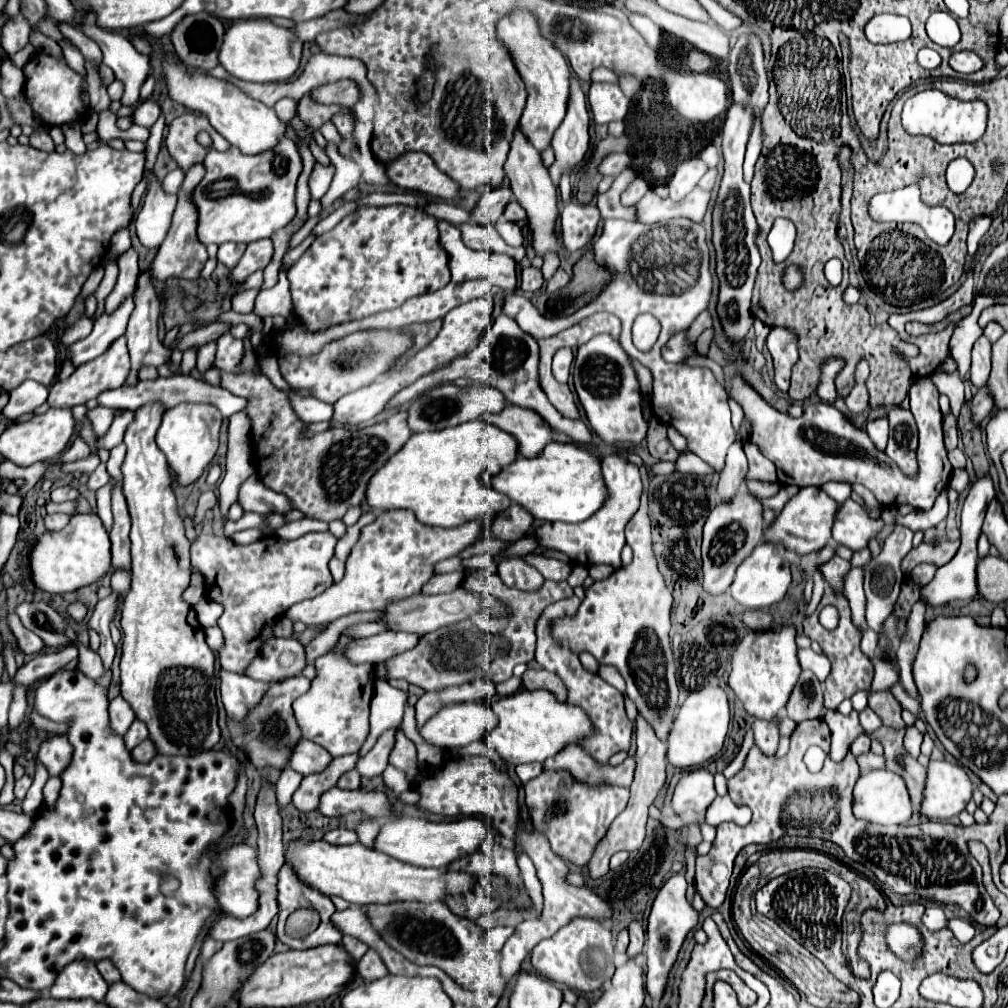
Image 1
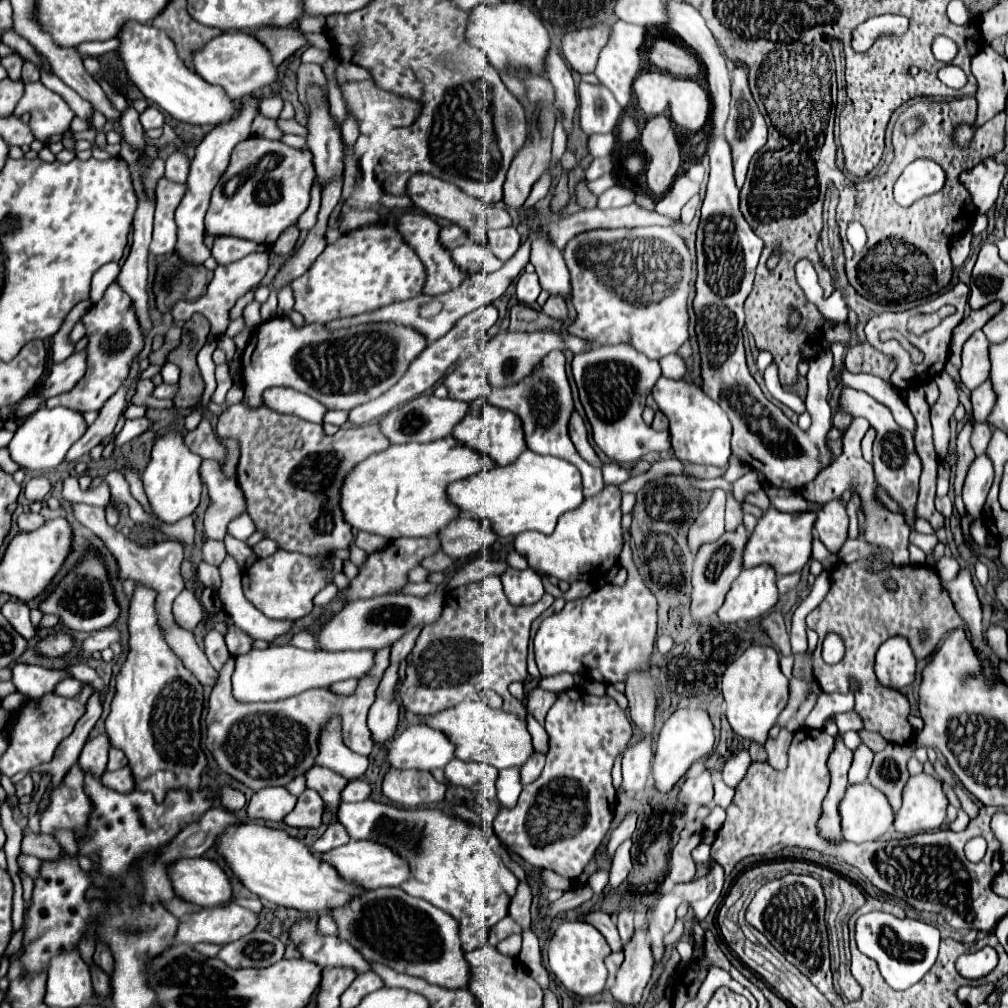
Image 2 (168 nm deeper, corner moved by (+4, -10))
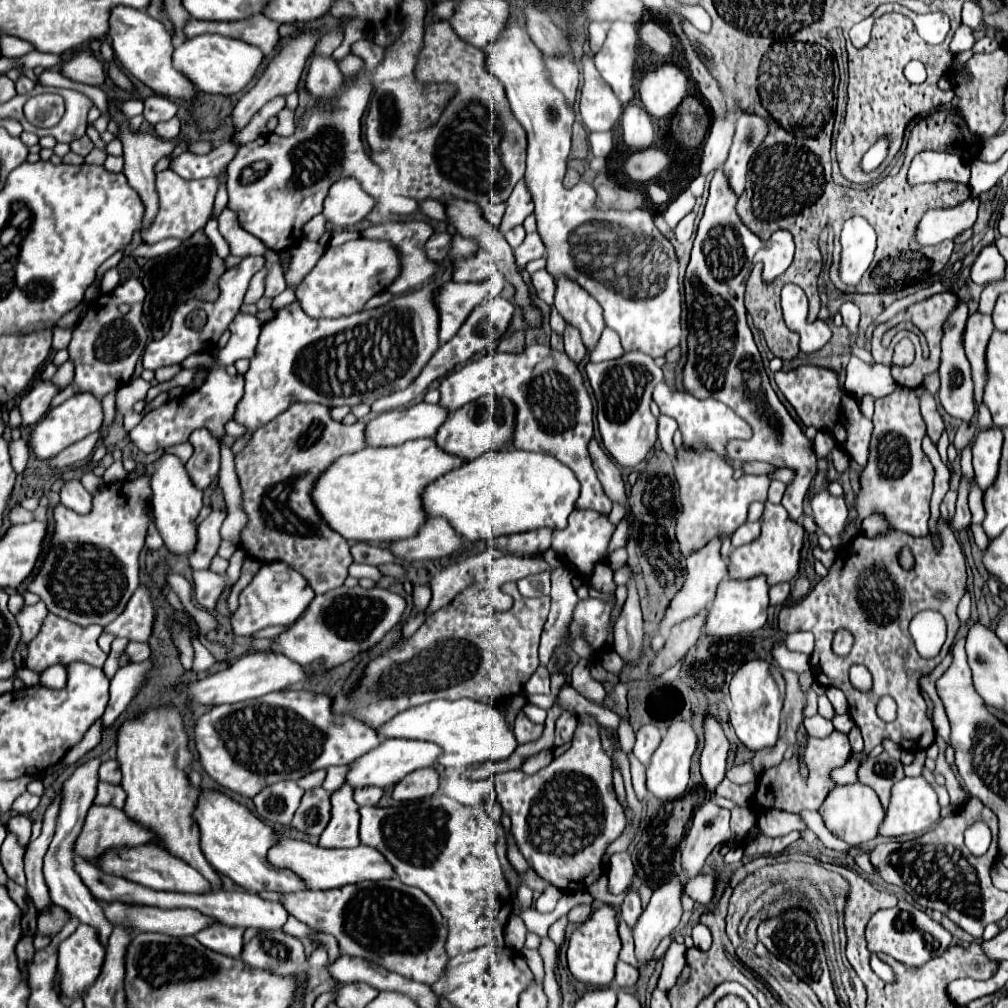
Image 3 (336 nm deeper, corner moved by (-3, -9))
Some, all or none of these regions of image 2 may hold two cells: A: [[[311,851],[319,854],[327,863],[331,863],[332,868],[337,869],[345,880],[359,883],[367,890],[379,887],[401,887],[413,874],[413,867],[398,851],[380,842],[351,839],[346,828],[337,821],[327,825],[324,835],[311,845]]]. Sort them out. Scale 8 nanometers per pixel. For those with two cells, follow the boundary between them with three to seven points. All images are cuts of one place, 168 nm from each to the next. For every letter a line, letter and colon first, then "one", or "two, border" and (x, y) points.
A: two, border (351, 840), (335, 848), (319, 854)

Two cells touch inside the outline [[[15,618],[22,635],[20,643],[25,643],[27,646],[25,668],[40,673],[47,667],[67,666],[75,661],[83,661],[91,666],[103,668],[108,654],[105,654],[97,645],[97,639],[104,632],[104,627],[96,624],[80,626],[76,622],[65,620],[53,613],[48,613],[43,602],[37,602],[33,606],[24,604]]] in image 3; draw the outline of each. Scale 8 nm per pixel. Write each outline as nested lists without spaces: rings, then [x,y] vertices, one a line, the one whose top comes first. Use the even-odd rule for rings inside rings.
[[[37,602],[36,604],[27,605],[24,604],[21,611],[15,615],[16,622],[20,629],[20,643],[29,644],[35,635],[39,633],[42,622],[47,616],[47,608],[43,602]]]
[[[47,613],[39,633],[26,645],[25,668],[40,673],[47,667],[53,665],[67,666],[67,664],[71,664],[71,662],[75,661],[83,661],[91,666],[103,668],[108,654],[105,654],[99,645],[97,645],[97,639],[103,632],[104,627],[102,626],[96,624],[80,626],[80,624],[76,624],[76,622],[70,622],[53,613]]]

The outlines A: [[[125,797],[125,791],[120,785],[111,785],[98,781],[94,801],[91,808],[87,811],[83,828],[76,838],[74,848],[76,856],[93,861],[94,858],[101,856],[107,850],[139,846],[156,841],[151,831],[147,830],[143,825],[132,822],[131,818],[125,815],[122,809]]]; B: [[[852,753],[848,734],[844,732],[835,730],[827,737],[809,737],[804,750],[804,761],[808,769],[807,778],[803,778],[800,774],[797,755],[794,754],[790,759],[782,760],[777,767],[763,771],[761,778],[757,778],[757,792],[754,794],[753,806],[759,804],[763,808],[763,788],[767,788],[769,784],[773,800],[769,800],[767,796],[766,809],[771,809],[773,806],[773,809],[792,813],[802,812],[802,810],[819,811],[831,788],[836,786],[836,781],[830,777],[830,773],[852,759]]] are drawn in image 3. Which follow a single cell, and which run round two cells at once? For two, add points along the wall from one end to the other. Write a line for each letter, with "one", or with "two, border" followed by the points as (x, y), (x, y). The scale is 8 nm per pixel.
A: two, border (92, 805), (107, 804), (121, 809)
B: one

